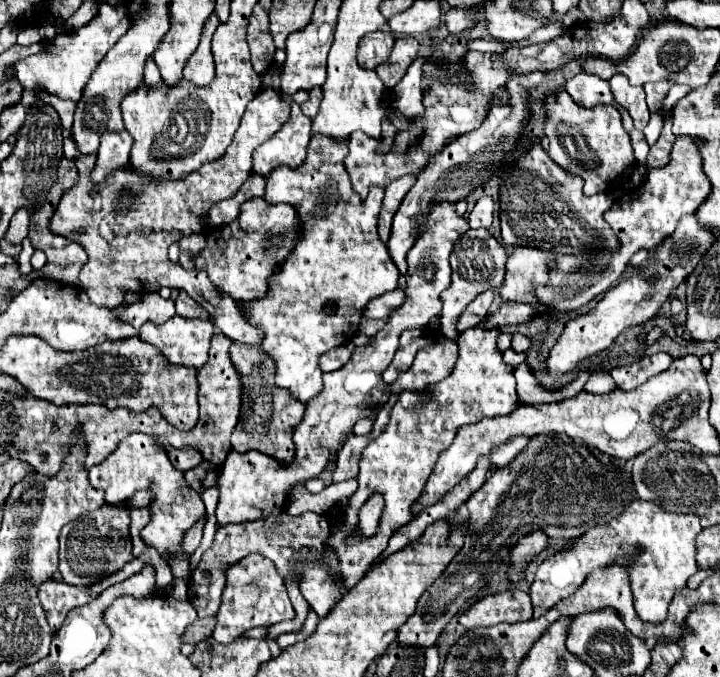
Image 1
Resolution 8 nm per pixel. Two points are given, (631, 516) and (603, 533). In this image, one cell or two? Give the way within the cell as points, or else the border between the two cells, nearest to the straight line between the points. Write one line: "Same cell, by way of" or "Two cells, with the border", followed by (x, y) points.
Same cell, by way of (629, 539), (606, 537)

